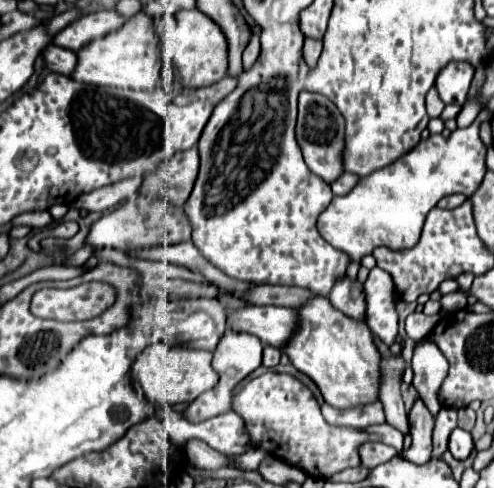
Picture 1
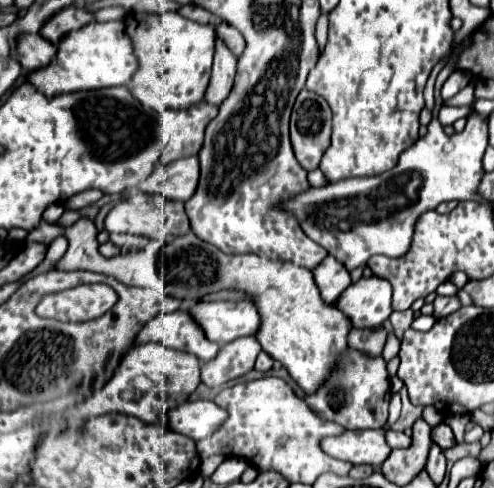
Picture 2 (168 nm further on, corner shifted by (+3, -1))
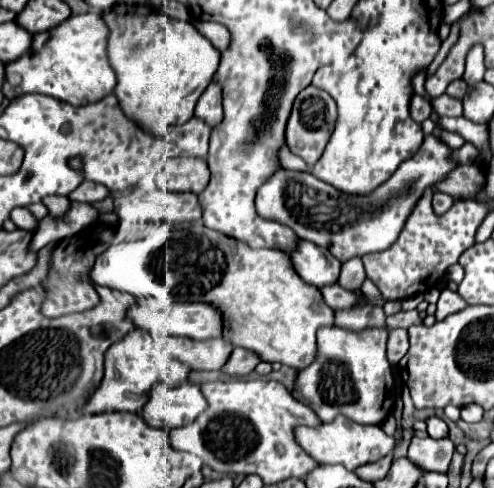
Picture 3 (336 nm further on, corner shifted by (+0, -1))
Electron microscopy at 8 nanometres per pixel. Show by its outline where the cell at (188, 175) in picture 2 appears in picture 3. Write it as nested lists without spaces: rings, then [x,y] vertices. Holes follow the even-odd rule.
[[[170,158],[156,176],[156,184],[168,192],[200,194],[210,180],[204,158]]]

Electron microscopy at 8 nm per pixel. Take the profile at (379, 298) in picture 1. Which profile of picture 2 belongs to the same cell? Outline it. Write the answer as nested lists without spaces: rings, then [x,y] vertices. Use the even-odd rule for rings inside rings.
[[[377,276],[361,278],[341,294],[335,308],[349,316],[355,328],[377,328],[393,312],[391,284]]]

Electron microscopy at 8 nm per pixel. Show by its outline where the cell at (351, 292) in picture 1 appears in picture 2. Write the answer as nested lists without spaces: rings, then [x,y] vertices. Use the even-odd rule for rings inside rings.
[[[331,262],[325,266],[313,268],[311,272],[313,272],[313,280],[321,292],[321,298],[327,304],[333,304],[339,298],[339,294],[351,284],[351,276],[349,276],[347,268],[339,262]]]

